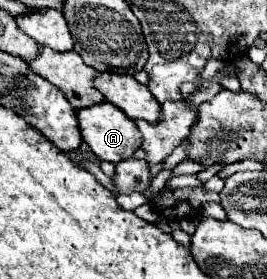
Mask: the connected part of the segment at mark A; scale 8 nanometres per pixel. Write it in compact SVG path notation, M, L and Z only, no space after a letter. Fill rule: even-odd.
M107 101L85 107L85 109L77 109L77 121L79 121L79 131L83 141L93 149L97 159L117 163L117 161L129 159L131 153L139 147L139 129L135 121Z

